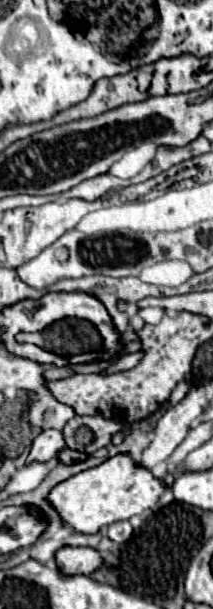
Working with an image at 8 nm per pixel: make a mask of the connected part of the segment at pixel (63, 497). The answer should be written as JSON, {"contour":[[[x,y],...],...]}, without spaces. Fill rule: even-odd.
{"contour":[[[118,453],[104,463],[62,481],[50,491],[48,499],[66,525],[74,527],[78,533],[98,533],[104,525],[112,525],[114,521],[124,521],[146,511],[162,497],[164,491],[166,485],[162,479],[156,479],[128,453]]]}

